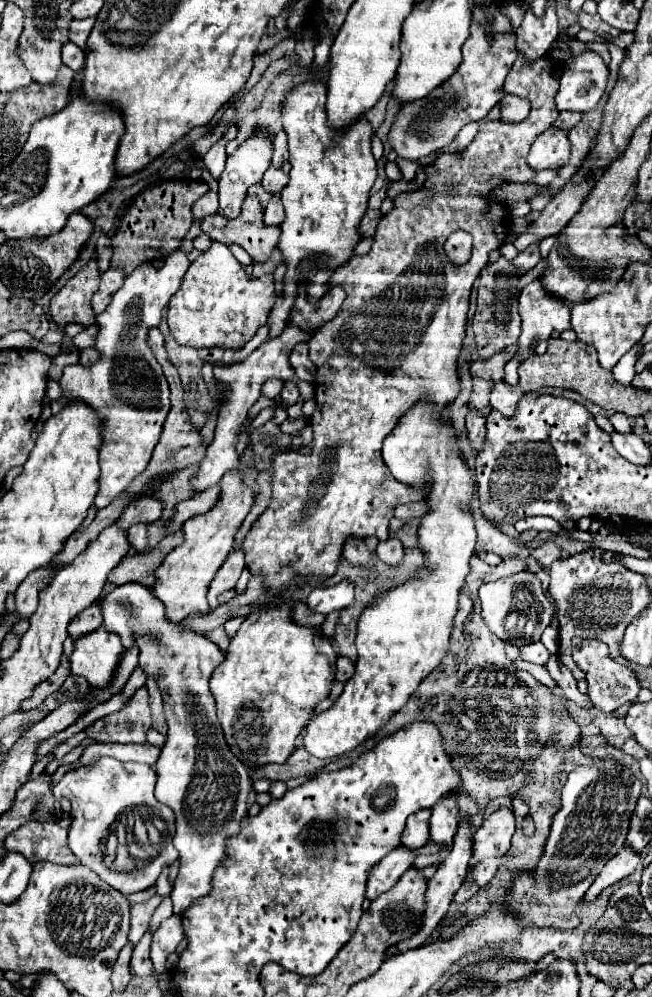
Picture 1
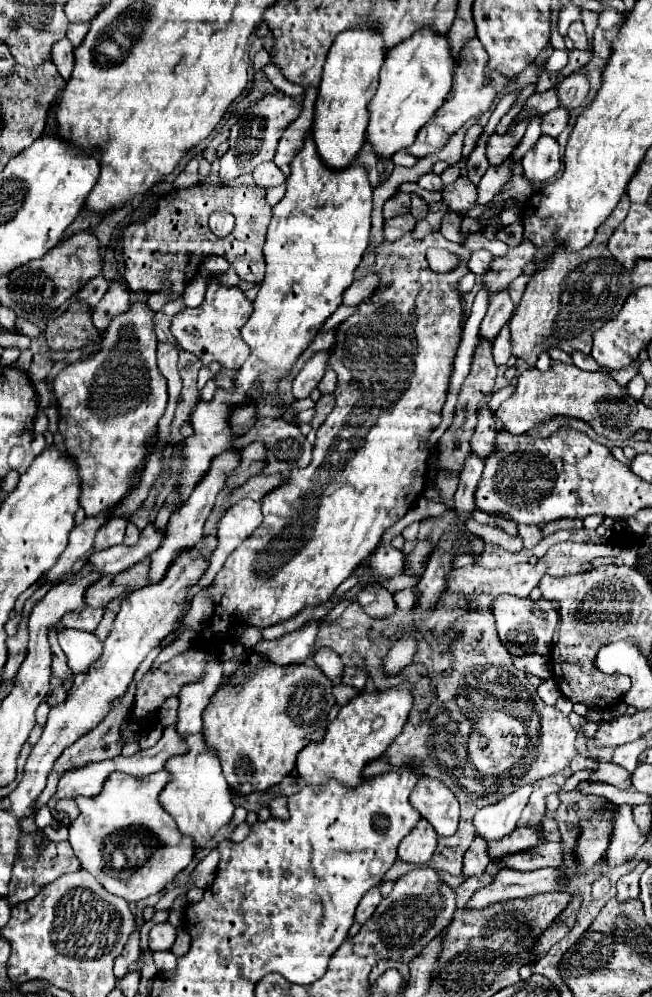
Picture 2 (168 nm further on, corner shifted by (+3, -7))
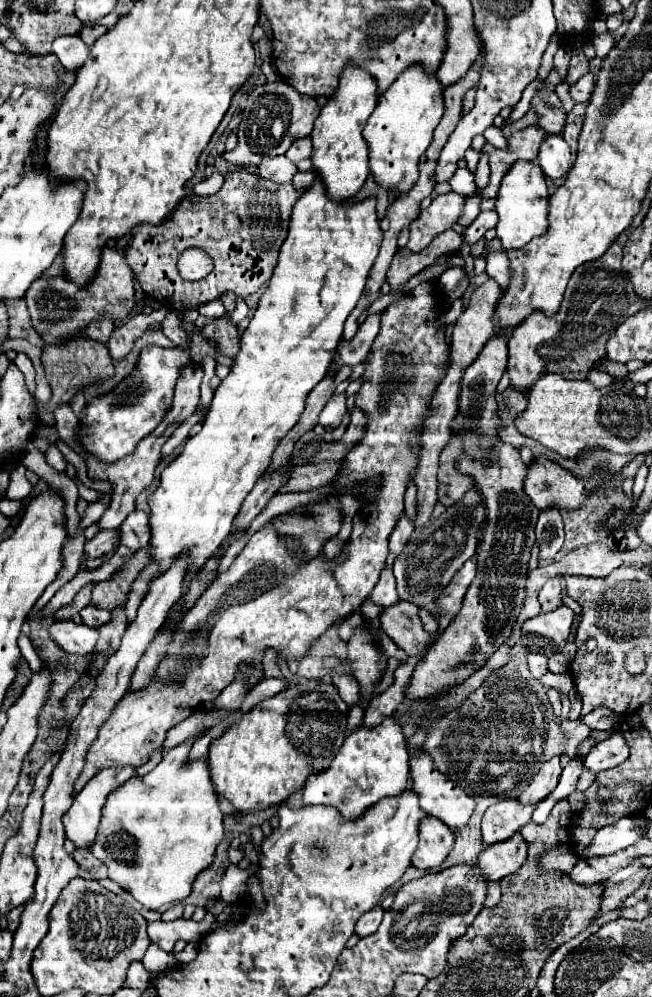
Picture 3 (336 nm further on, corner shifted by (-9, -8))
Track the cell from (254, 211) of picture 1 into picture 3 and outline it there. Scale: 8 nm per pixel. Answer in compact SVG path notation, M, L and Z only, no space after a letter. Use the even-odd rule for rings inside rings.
M248 170L230 172L214 196L186 196L176 206L172 218L158 226L142 226L126 250L126 260L146 294L178 312L198 308L204 302L220 298L224 292L246 298L270 280L278 250L288 232L290 210L298 198L300 192L292 184L276 184ZM226 212L236 212L244 220L242 232L224 232L222 218ZM186 248L204 248L208 252L214 264L210 276L196 282L188 282L180 276L178 258Z

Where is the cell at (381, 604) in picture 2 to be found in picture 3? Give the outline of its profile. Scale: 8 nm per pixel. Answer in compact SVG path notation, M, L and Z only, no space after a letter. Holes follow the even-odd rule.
M396 602L390 608L384 608L380 614L380 628L406 652L418 654L426 646L426 630L422 628L418 606L412 602Z

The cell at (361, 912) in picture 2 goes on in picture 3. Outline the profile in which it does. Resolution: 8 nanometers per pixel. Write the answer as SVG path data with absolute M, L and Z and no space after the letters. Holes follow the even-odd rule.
M374 906L374 910L366 912L366 914L356 922L356 934L362 936L362 938L374 934L374 932L378 930L380 922L382 922L382 914L384 914L382 906Z

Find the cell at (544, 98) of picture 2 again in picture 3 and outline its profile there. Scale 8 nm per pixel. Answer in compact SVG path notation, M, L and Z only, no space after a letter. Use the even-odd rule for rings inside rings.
M588 72L586 76L582 76L576 84L570 86L570 96L576 104L580 102L588 102L590 100L590 94L592 94L592 88L594 88L594 76Z

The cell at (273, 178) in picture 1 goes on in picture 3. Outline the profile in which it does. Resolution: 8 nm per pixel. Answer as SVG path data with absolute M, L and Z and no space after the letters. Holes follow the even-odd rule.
M278 156L278 158L270 158L266 162L260 162L258 164L258 174L266 180L286 184L296 174L296 166L286 156Z

